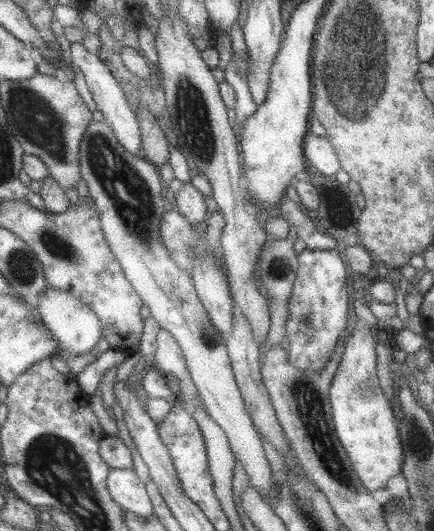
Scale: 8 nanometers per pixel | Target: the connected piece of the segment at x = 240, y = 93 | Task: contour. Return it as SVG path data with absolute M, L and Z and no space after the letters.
M233 63L226 66L224 80L233 88L235 105L231 113L235 127L241 130L244 120L254 114L258 105L252 100L246 79L236 73Z

